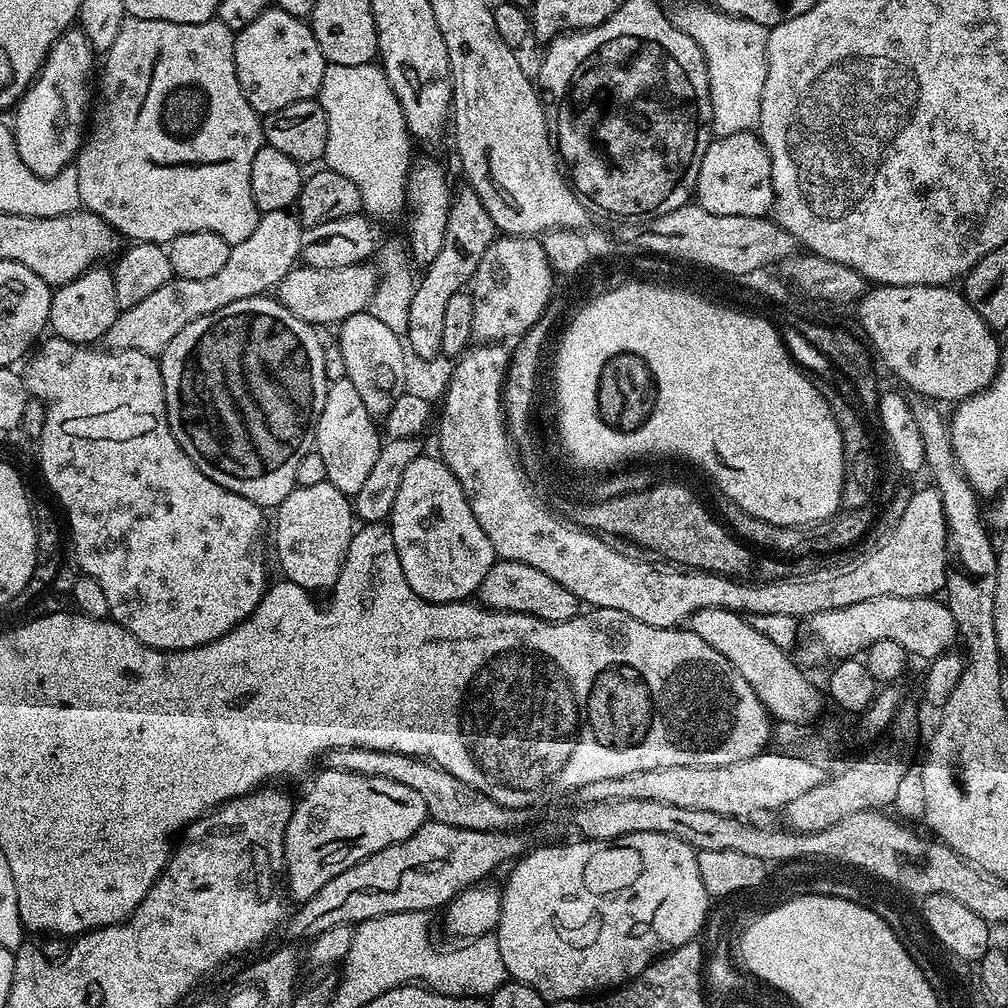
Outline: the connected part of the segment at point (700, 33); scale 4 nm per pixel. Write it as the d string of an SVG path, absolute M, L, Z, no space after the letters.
M711 3L684 4L674 12L674 23L702 50L708 67L710 82L710 102L712 103L712 131L716 136L729 136L739 132L751 132L760 123L760 107L762 106L762 86L766 86L766 42L768 29L758 22L750 22L741 16L731 16L713 8Z

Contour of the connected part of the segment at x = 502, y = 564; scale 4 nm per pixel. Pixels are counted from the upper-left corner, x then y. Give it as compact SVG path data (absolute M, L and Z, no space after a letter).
M497 559L490 566L490 574L482 578L482 586L478 600L485 608L493 608L495 612L525 612L538 622L566 622L573 620L581 611L580 599L566 586L554 582L554 578L542 574L542 570L534 570L534 566L526 566L526 562L510 562Z

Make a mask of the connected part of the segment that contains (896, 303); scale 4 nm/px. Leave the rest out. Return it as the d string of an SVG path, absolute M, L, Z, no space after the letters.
M881 284L869 287L854 308L860 319L859 331L866 337L879 363L884 363L906 387L913 388L917 397L927 398L932 402L959 402L978 394L992 384L997 370L1000 369L1001 341L996 340L997 333L986 322L982 322L972 303L964 297L963 291L956 289L955 292L954 289L955 287L942 284Z

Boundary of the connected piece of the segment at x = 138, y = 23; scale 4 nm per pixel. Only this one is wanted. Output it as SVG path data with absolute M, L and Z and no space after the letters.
M128 16L122 22L122 30L118 30L118 38L114 38L114 46L110 46L110 50L103 53L104 69L98 72L98 92L100 88L100 97L95 97L94 107L90 112L90 131L87 133L86 139L80 145L80 151L76 153L74 167L78 174L78 194L80 195L81 205L87 211L93 212L98 218L102 218L107 224L111 224L121 237L129 236L127 239L132 242L142 244L159 244L167 246L171 240L178 238L182 234L194 234L195 232L216 232L230 246L238 242L246 242L246 238L250 238L250 234L254 234L254 226L258 226L261 218L261 212L256 208L254 202L254 194L250 194L250 166L254 166L254 154L258 154L258 150L265 147L264 142L264 125L262 123L261 113L255 112L250 106L250 102L246 102L246 94L242 94L242 86L236 77L236 67L234 66L234 46L232 45L234 33L226 26L222 26L222 22L215 18L206 22L198 22L197 24L183 24L182 22L166 22L165 20L151 20L150 18L138 18L137 16Z

